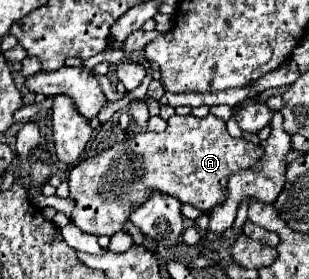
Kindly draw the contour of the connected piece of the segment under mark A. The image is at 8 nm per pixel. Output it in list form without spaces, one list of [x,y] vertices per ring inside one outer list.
[[[173,115],[163,133],[129,135],[123,143],[77,163],[69,171],[69,191],[75,201],[71,221],[89,235],[115,235],[133,207],[145,203],[151,191],[161,191],[189,203],[197,209],[211,211],[225,199],[225,187],[231,173],[253,165],[261,159],[261,147],[247,139],[235,139],[227,133],[225,121],[215,115],[197,119],[193,115]]]

